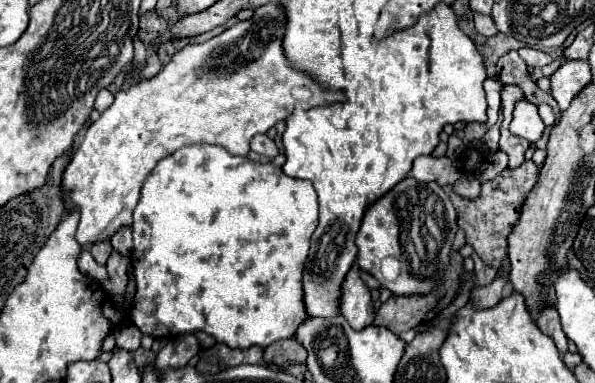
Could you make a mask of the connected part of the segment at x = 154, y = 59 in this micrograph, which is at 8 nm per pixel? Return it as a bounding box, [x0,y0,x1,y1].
[142,55,160,79]

